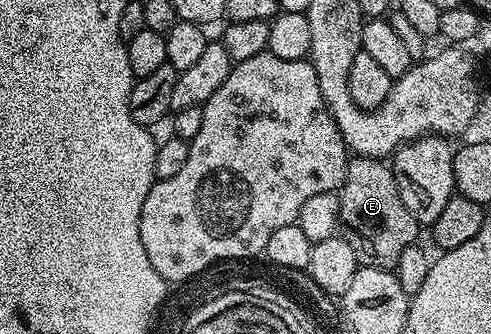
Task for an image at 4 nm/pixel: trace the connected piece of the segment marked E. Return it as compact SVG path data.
M349 158L348 172L338 194L340 222L347 238L352 240L361 267L395 268L402 252L417 242L416 234L422 227L410 209L402 205L391 166L379 159Z

